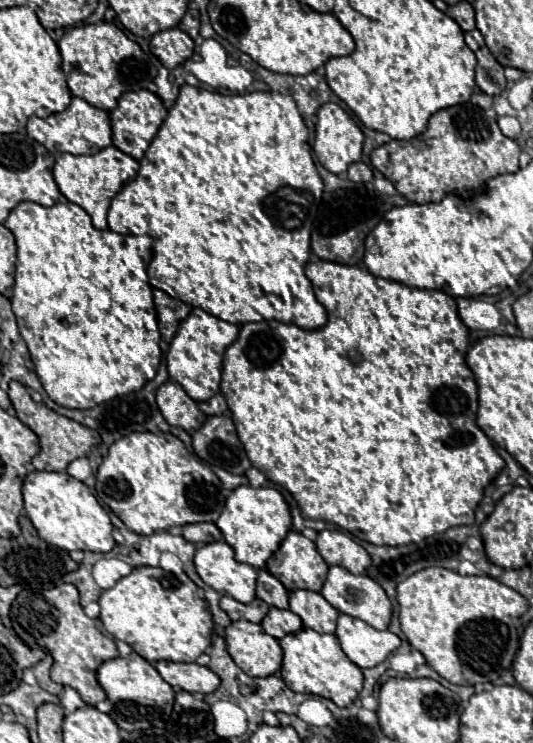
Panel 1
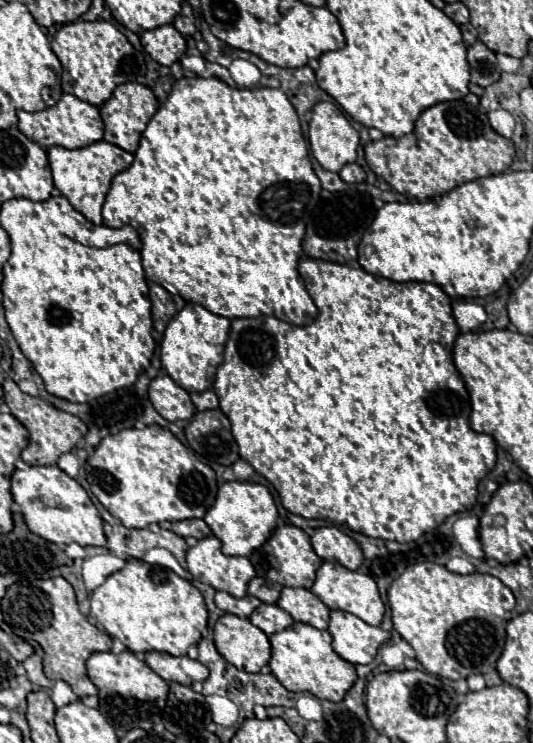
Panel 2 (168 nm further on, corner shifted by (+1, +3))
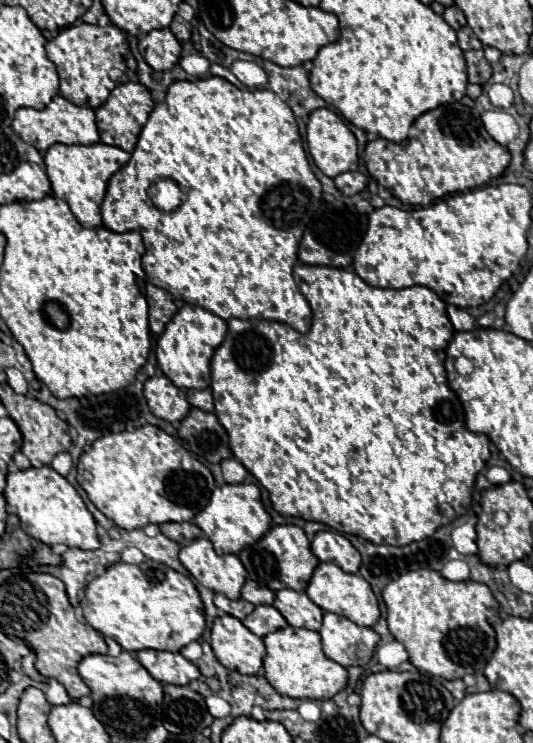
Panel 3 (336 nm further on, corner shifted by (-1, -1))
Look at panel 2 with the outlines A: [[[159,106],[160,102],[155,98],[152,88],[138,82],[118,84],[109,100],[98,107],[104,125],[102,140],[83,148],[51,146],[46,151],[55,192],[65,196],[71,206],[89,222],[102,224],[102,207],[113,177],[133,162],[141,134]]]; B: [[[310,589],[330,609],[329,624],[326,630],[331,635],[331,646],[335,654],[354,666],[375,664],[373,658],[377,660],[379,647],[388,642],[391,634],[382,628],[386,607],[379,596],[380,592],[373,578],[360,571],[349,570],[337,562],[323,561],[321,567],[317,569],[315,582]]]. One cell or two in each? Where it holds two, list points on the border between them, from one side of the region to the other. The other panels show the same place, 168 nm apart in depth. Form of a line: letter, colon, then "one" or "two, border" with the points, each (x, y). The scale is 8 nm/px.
A: two, border (102, 139), (114, 143), (133, 154)
B: two, border (330, 610), (342, 609), (357, 615), (366, 623), (381, 626)

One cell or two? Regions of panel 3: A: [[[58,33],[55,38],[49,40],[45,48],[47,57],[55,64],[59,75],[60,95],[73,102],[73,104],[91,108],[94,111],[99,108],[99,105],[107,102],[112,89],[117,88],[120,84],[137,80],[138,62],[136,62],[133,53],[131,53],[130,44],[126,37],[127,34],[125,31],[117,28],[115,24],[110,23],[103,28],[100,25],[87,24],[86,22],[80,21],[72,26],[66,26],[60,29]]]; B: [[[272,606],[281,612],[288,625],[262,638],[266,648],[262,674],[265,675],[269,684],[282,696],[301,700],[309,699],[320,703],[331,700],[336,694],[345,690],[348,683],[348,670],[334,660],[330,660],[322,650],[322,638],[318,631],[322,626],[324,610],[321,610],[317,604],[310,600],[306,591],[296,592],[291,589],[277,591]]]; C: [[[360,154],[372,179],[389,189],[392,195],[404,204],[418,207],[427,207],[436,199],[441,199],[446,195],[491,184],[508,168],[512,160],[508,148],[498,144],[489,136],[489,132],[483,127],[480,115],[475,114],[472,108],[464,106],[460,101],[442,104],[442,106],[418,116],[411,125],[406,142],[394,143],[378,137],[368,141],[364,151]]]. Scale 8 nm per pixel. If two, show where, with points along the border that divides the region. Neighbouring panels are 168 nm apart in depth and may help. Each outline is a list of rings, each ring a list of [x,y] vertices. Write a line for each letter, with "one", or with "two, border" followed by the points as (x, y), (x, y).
A: one
B: two, border (288, 625), (306, 627), (317, 631)
C: one

